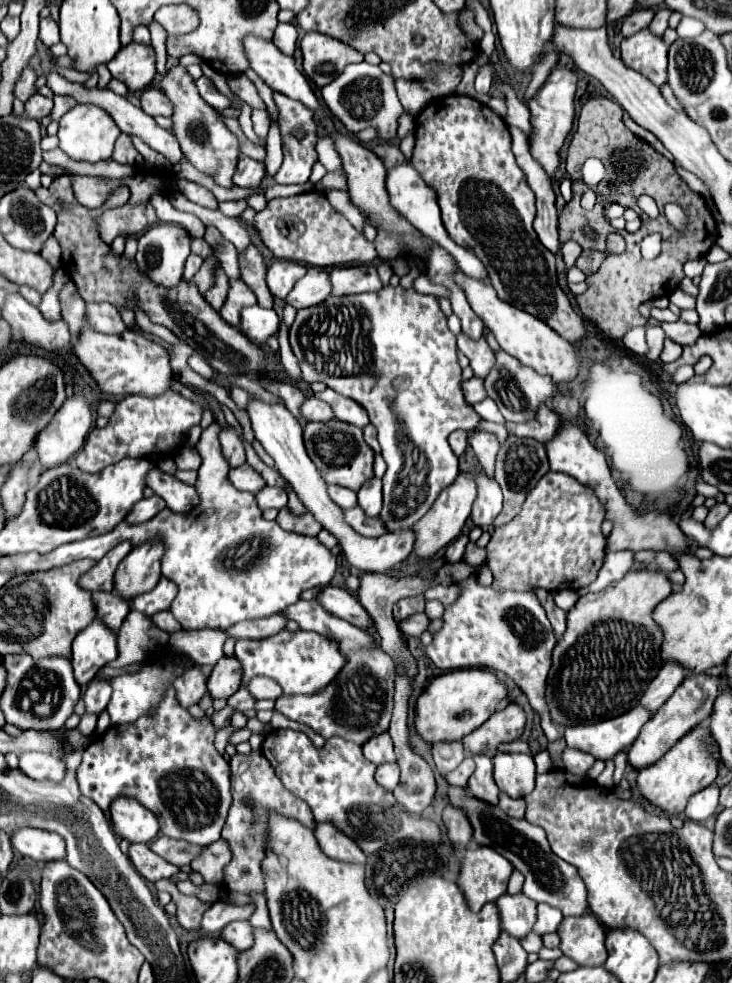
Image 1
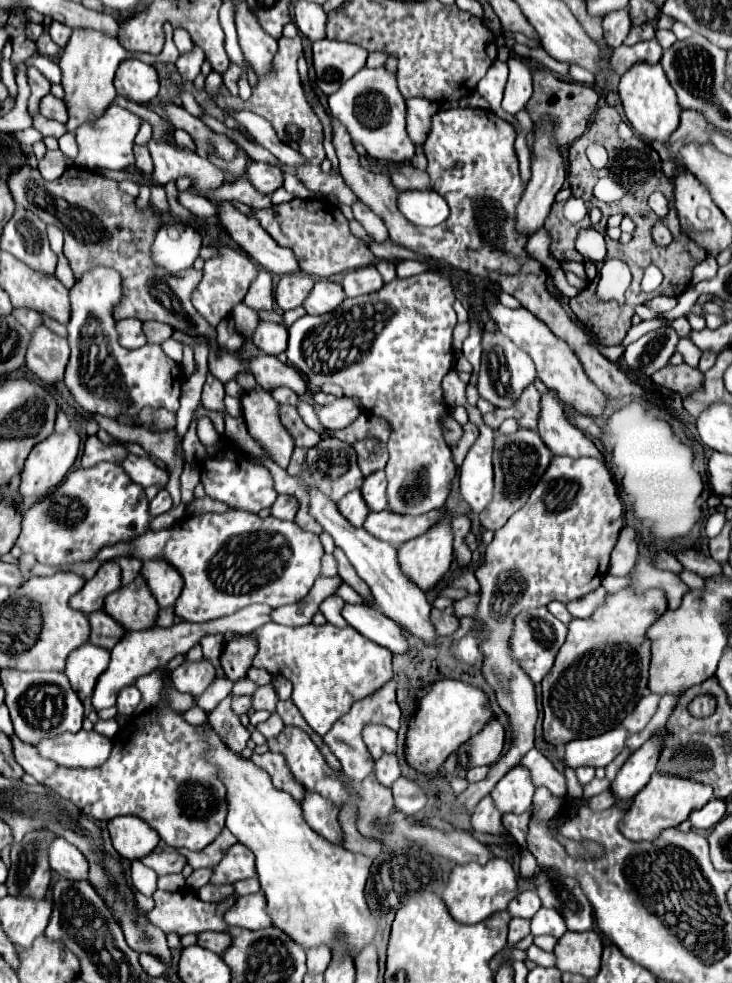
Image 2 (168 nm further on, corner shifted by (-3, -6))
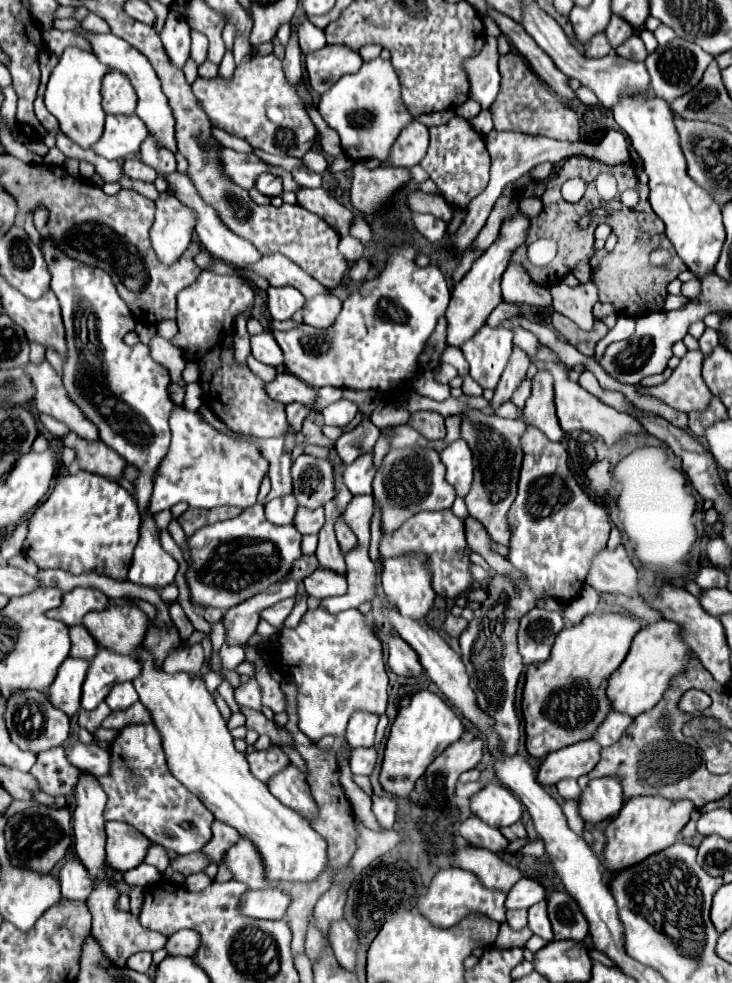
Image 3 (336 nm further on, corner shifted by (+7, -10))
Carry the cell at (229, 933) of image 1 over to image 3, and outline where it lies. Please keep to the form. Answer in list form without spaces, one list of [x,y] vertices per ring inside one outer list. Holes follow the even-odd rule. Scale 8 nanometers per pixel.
[[[178,930],[168,938],[166,950],[172,956],[194,956],[200,948],[200,934],[196,930]]]

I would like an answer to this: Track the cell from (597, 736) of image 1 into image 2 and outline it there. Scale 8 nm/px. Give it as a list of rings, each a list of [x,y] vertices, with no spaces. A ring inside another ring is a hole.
[[[618,726],[594,738],[568,742],[564,748],[564,762],[568,768],[574,770],[578,766],[592,766],[592,768],[606,766],[622,752],[626,738],[628,732],[622,726]]]

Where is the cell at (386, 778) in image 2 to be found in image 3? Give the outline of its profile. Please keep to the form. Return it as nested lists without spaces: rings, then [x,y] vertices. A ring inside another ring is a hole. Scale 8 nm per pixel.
[[[354,748],[350,758],[350,768],[354,774],[370,776],[376,766],[376,750],[374,748]]]

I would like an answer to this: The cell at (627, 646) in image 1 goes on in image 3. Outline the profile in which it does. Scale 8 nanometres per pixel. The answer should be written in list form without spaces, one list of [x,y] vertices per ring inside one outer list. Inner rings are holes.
[[[602,612],[602,614],[588,614],[576,626],[566,626],[558,632],[552,656],[544,664],[532,664],[526,668],[526,684],[522,694],[522,714],[526,720],[526,748],[528,754],[534,758],[544,758],[552,750],[560,750],[564,746],[572,746],[576,742],[594,738],[598,726],[606,720],[612,712],[612,702],[606,696],[608,678],[612,672],[624,662],[630,642],[636,632],[642,628],[642,622],[628,612]]]

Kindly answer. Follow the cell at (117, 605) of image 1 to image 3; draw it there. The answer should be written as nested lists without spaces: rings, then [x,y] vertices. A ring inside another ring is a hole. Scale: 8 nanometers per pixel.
[[[84,624],[70,628],[70,640],[72,640],[70,656],[74,656],[74,658],[92,660],[92,656],[96,656],[96,652],[100,650],[100,644],[96,642],[96,638],[88,632],[88,628]]]

